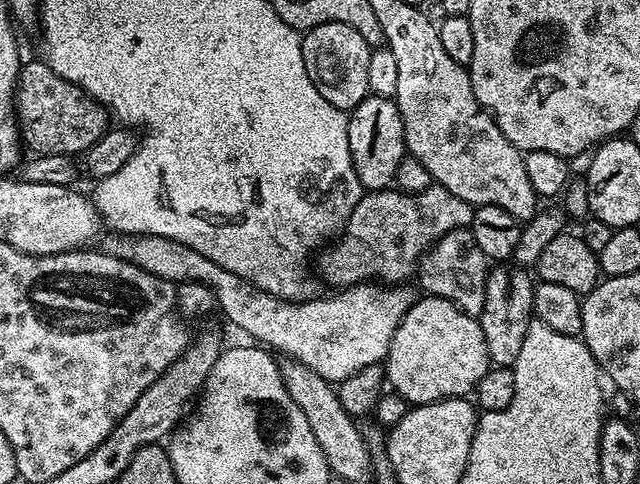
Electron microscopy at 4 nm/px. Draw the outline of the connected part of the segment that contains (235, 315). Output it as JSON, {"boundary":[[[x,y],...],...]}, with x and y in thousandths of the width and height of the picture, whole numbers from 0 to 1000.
{"boundary":[[[245,483],[183,492],[188,492],[178,510],[183,533],[270,587],[322,587],[338,607],[341,640],[378,688],[389,690],[394,696],[389,700],[427,725],[439,723],[439,733],[466,742],[478,760],[497,769],[497,777],[517,793],[530,793],[541,785],[541,777],[553,777],[553,769],[578,752],[598,750],[606,738],[616,686],[622,686],[622,669],[628,669],[647,622],[647,607],[636,599],[636,589],[564,579],[527,597],[527,607],[514,616],[489,614],[486,620],[447,624],[442,616],[395,595],[383,574],[334,545],[334,537],[316,529],[316,521],[303,521],[303,512],[278,496]]]}

